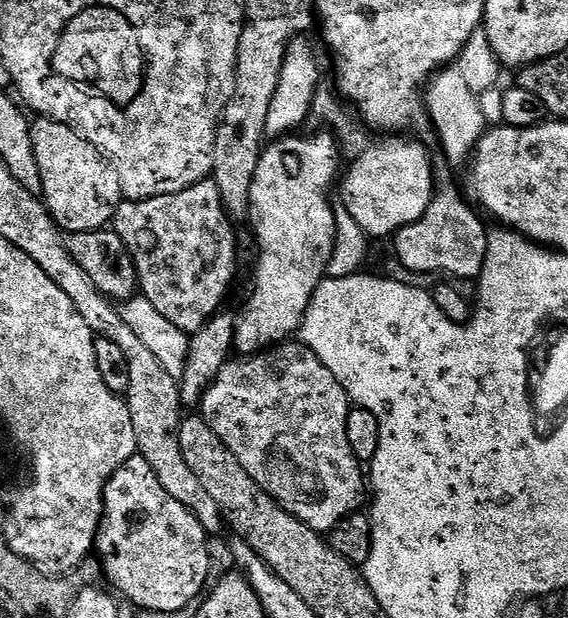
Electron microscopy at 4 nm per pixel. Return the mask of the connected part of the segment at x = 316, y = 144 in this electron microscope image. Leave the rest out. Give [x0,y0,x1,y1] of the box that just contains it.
[232,134,342,356]

